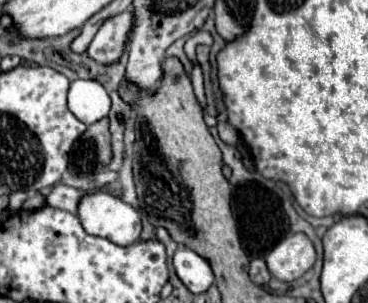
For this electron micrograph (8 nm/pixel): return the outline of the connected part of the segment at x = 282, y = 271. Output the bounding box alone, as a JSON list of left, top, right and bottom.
[265,233,315,281]

